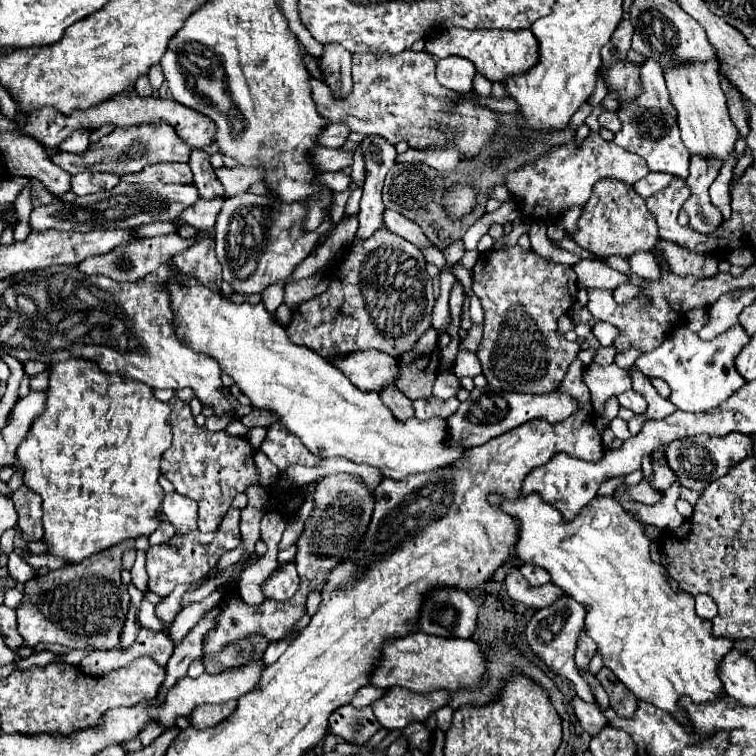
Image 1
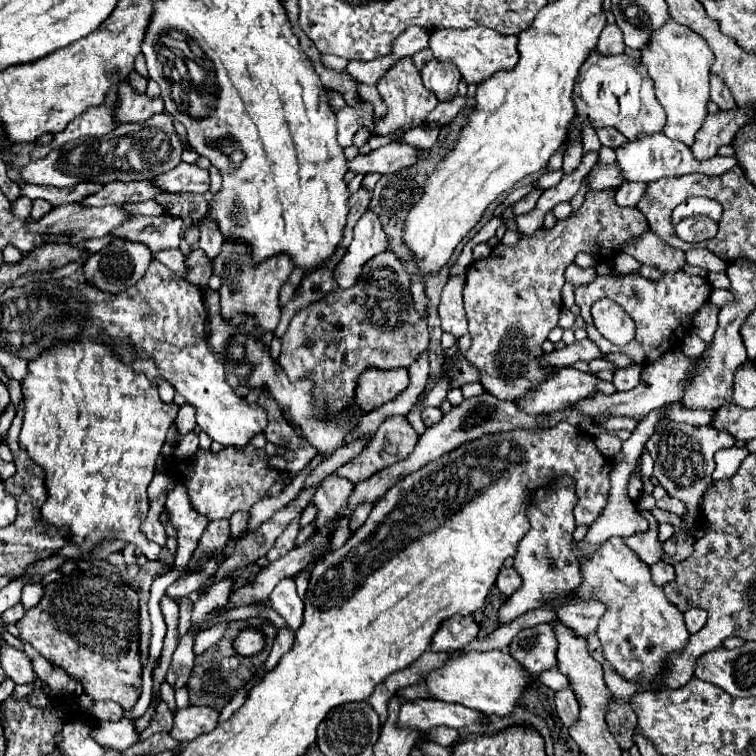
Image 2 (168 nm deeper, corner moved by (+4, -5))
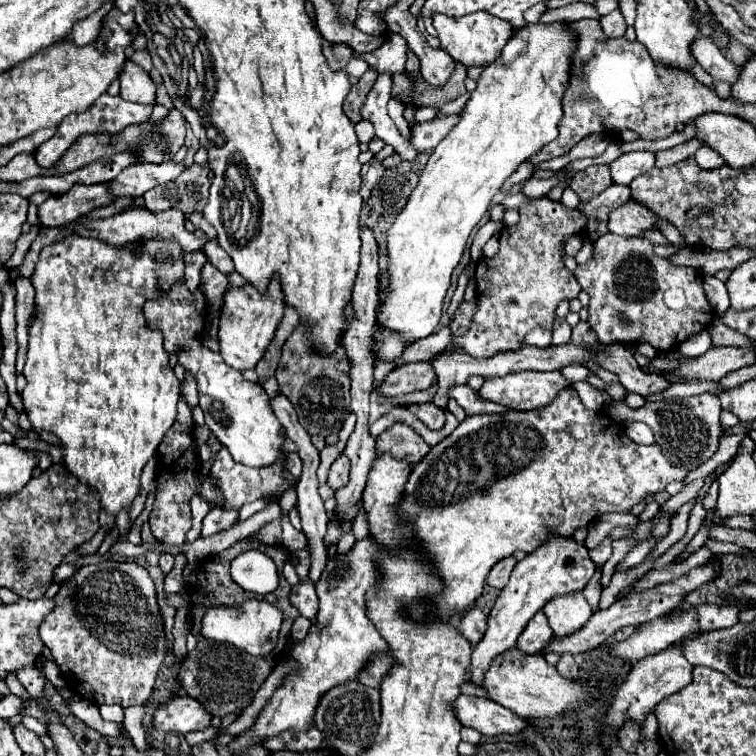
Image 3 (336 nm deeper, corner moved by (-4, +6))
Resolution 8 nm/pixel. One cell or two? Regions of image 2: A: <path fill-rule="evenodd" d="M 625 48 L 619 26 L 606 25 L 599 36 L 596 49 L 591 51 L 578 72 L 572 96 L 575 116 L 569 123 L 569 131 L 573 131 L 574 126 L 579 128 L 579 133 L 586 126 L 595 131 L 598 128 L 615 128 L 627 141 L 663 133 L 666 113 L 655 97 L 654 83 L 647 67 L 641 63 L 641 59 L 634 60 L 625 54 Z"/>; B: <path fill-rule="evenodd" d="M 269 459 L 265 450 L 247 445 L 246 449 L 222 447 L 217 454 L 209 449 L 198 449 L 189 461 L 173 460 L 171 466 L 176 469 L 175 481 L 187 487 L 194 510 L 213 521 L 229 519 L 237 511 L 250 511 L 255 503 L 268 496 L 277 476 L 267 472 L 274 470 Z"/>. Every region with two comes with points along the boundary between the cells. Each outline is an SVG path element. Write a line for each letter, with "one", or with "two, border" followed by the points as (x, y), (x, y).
A: two, border (596, 50), (603, 54), (623, 53)
B: one

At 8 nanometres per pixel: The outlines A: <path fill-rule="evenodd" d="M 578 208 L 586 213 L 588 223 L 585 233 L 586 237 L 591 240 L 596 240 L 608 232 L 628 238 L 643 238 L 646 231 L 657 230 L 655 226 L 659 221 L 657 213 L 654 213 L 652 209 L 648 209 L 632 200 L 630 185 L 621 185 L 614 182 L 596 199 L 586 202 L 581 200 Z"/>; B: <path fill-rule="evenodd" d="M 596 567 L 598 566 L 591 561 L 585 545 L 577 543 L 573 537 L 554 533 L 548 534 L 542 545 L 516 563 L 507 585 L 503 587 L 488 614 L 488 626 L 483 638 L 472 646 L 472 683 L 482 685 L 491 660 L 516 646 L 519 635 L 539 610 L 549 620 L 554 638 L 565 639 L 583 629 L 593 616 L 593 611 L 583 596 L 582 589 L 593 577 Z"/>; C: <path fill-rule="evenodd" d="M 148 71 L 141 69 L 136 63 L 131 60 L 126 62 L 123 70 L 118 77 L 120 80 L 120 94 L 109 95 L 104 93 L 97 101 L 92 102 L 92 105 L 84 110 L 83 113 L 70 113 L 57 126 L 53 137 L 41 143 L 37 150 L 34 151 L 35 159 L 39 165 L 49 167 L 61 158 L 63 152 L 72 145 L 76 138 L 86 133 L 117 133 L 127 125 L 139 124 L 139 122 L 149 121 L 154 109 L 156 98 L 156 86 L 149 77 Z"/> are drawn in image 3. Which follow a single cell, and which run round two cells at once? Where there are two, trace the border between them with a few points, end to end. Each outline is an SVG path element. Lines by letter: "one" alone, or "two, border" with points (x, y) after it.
A: two, border (631, 200), (629, 199), (624, 204), (618, 206), (607, 216), (607, 229), (609, 231)
B: two, border (581, 591), (553, 596), (542, 609)
C: two, border (120, 93), (127, 100), (153, 104)

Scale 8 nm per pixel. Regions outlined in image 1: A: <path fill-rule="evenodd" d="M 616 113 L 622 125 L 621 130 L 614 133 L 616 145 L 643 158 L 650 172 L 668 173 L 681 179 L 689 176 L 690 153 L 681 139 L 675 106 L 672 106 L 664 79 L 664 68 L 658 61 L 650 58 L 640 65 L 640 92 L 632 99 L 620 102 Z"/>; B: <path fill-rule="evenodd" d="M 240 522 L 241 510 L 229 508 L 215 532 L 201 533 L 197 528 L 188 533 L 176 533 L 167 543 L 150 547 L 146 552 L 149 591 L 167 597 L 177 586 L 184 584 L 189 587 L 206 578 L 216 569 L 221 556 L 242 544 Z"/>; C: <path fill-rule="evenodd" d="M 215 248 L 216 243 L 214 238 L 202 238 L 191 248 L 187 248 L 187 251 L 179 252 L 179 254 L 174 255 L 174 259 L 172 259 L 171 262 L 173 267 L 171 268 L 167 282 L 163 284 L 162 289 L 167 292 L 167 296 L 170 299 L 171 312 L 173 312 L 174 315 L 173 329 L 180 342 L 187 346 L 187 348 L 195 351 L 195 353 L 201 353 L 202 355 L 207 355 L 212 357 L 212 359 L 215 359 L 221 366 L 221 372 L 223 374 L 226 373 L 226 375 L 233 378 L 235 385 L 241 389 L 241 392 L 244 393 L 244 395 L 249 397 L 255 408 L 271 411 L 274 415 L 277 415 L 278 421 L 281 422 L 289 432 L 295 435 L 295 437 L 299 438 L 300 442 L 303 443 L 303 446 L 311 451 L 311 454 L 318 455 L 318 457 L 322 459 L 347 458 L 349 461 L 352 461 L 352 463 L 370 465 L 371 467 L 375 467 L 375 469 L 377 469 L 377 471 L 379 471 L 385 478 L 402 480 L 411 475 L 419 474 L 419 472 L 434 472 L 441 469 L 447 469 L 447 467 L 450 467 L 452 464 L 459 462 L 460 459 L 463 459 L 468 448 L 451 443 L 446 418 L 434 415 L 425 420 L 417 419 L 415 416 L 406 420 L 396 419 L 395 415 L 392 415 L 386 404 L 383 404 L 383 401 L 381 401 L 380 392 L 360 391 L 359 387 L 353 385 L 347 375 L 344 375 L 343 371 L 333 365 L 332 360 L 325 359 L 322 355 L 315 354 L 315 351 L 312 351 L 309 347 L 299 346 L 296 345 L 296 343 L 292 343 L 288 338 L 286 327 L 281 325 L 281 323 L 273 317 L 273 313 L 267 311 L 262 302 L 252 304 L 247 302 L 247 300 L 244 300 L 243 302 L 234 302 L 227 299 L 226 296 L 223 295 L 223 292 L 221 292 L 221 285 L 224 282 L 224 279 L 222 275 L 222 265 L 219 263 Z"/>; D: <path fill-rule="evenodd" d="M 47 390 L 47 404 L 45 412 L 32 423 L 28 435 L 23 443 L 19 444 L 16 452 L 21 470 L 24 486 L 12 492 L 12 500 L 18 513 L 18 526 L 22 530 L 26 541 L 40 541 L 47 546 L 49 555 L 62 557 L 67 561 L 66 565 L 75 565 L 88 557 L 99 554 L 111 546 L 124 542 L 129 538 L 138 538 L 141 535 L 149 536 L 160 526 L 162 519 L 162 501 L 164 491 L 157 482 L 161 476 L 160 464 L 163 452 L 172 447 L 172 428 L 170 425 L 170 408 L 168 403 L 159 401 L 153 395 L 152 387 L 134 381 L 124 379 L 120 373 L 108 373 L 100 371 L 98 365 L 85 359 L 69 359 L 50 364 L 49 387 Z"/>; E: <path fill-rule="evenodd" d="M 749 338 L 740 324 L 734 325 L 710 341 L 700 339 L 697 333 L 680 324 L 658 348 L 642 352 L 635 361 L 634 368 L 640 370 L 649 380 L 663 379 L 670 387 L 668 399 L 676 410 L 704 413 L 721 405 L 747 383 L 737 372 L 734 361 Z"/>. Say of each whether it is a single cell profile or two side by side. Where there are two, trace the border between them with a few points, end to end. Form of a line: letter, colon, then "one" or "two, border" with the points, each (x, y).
A: one
B: one
C: two, border (173, 267), (181, 273), (193, 276), (209, 289), (220, 292)
D: two, border (24, 486), (26, 485), (41, 499), (43, 533), (40, 540)
E: one

